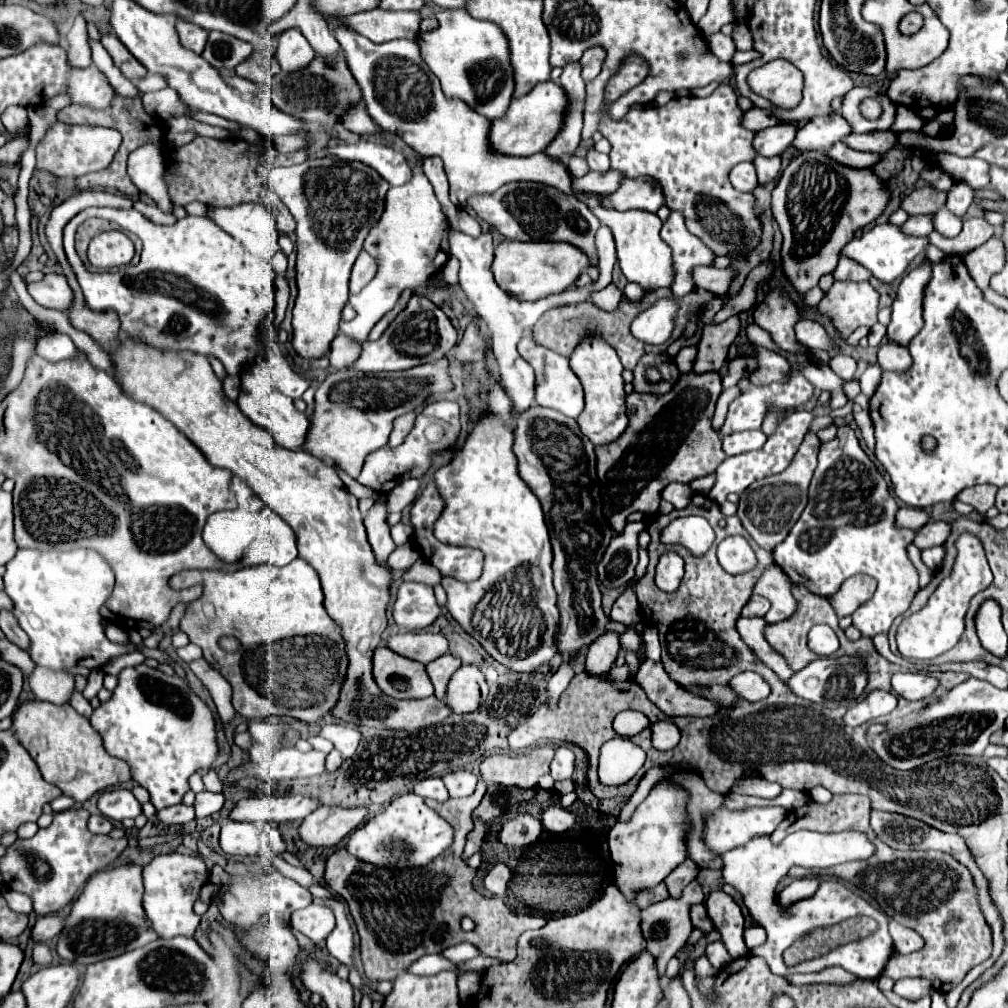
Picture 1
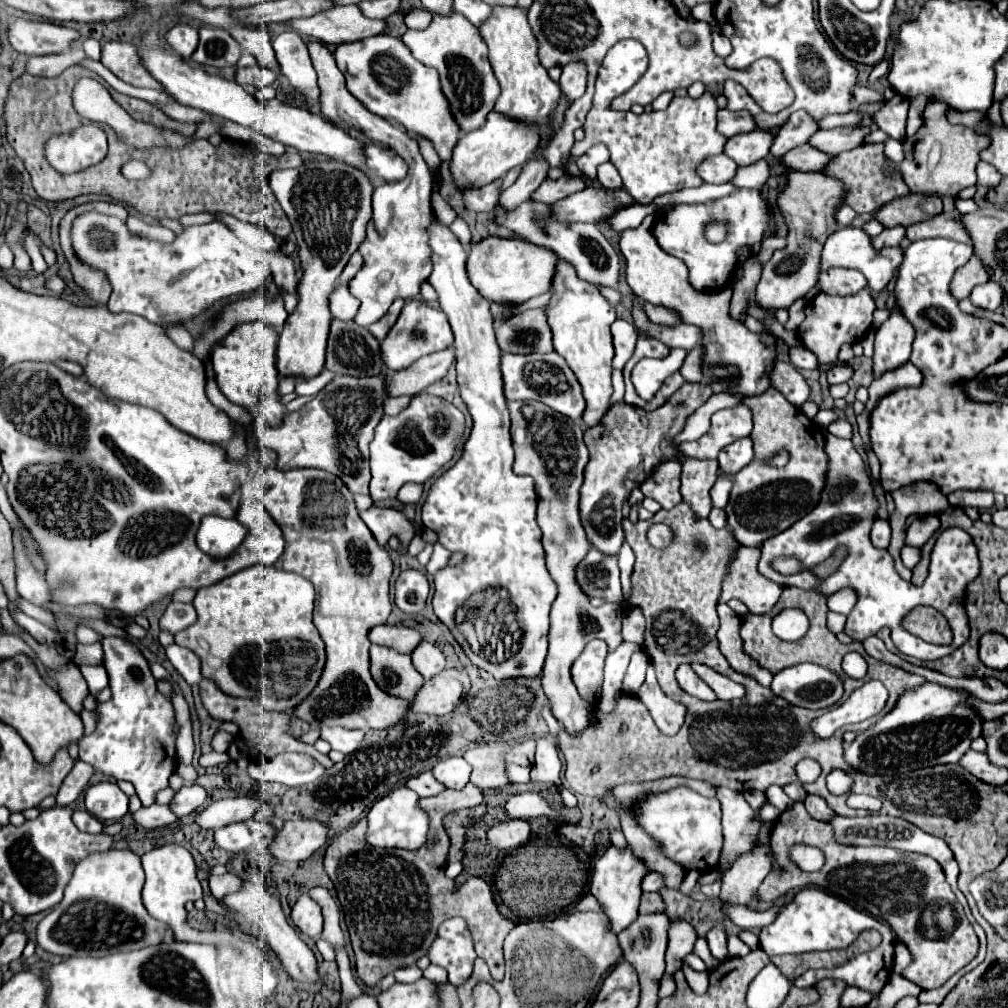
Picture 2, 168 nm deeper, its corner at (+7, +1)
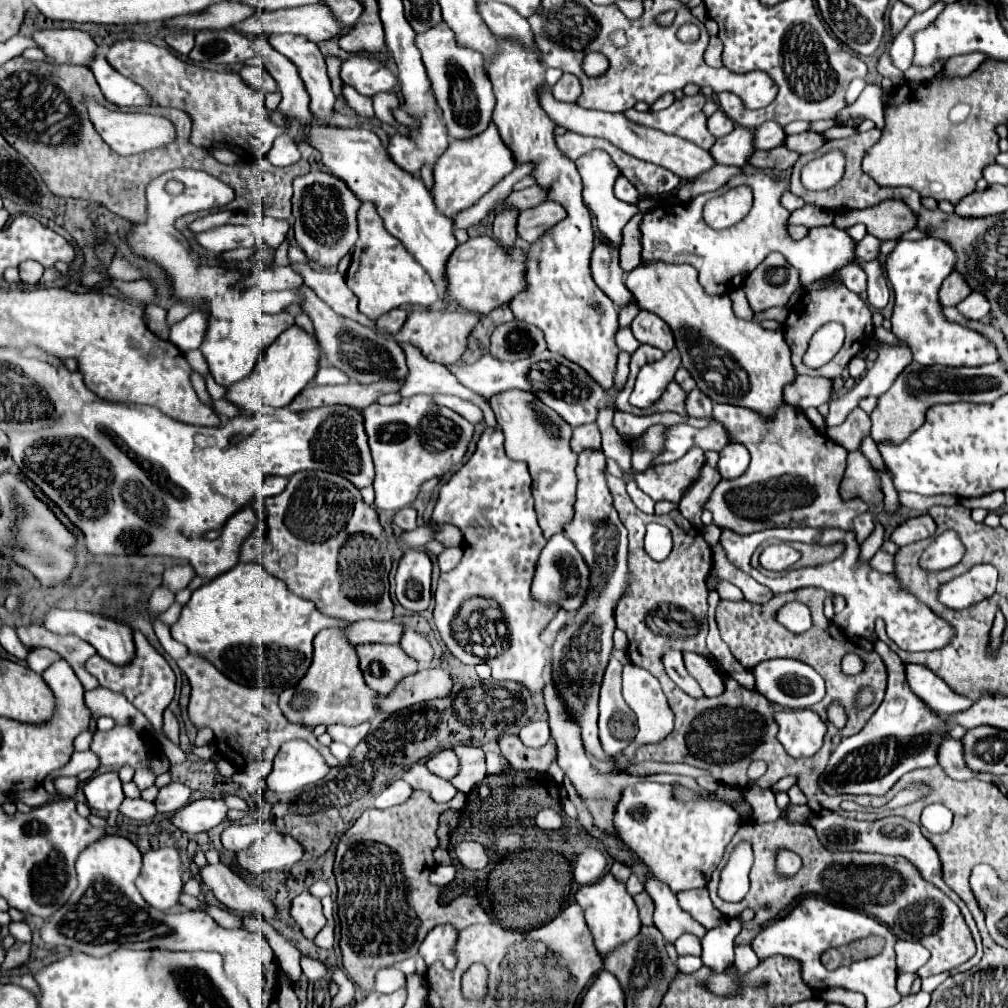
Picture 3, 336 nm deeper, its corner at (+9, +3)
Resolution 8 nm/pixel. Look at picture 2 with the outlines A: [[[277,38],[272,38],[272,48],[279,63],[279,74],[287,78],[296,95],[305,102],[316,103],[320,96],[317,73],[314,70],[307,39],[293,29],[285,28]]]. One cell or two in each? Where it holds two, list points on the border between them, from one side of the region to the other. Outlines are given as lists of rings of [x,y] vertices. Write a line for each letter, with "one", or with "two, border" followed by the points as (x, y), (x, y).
A: one

